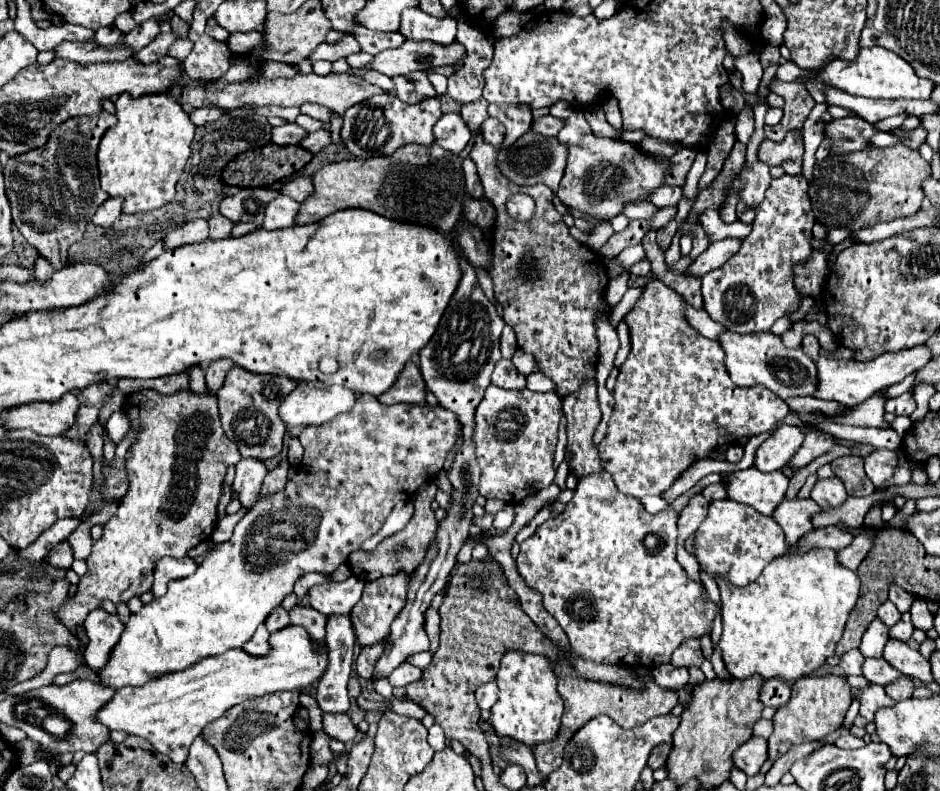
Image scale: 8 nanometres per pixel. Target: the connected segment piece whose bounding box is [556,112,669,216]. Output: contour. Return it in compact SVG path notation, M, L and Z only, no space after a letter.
M573 112L565 120L565 126L557 134L557 140L567 146L569 156L556 195L565 206L571 206L583 214L621 214L625 202L647 200L647 194L663 184L663 176L669 170L669 160L649 158L633 144L619 142L615 138L593 136L581 112Z

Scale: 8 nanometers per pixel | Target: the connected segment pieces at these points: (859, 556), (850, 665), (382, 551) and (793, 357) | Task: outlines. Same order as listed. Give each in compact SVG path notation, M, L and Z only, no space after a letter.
M867 534L857 536L847 548L837 552L837 564L843 564L849 570L857 570L857 566L861 564L861 560L867 556L869 550L871 550L871 538Z
M849 650L841 656L841 662L839 662L839 668L845 672L845 674L861 674L861 666L863 666L865 658L859 650Z
M425 484L421 488L421 492L413 498L415 512L413 512L413 518L409 520L409 524L403 530L399 530L399 532L387 536L385 540L381 540L373 552L357 550L357 552L353 552L349 556L347 564L349 564L351 572L357 578L361 578L363 582L371 582L371 580L377 580L381 576L391 576L391 574L397 574L397 572L411 574L423 562L427 544L431 544L431 540L433 540L433 536L437 532L437 518L435 518L433 510L431 510L431 498L435 498L435 492L437 492L435 484Z
M723 332L717 342L725 352L725 368L737 386L765 386L781 398L811 396L815 392L815 364L803 354L801 348L789 350L779 336L771 332L757 332L739 336L737 332Z

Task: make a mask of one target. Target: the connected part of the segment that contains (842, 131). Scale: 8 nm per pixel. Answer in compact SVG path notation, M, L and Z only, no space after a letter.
M849 116L841 120L833 120L825 126L825 136L833 142L831 154L847 154L855 150L869 148L867 140L877 134L873 124L867 124L859 116Z

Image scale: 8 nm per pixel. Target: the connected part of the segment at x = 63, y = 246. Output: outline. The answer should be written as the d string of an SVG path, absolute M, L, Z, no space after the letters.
M115 114L75 116L59 124L43 148L9 158L3 166L5 190L11 202L13 224L37 252L51 262L55 270L67 264L67 248L83 238L87 218L107 200L99 188L97 146L107 128L115 124Z

